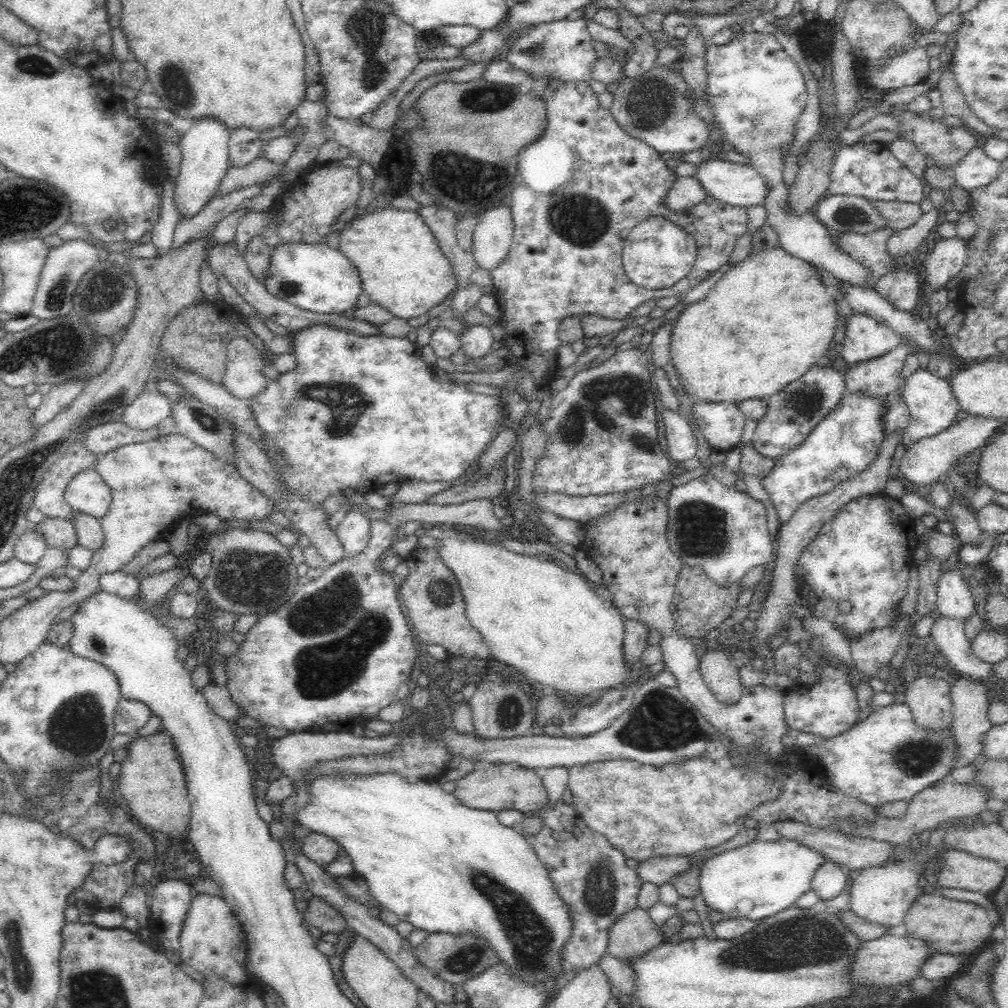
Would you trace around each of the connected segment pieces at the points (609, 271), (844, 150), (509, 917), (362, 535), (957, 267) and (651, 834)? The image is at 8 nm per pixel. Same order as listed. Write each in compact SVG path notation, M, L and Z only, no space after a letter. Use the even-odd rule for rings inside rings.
M554 79L548 83L542 97L547 106L547 125L544 134L521 150L516 186L510 194L512 202L508 206L514 219L510 250L490 272L494 282L492 294L501 311L500 320L504 323L505 332L512 336L509 342L506 340L507 348L511 350L507 364L523 366L537 388L547 387L557 370L556 351L560 345L557 328L563 318L593 314L622 320L636 306L652 298L684 296L725 266L736 240L746 233L749 224L746 207L724 204L708 195L704 202L686 211L670 211L664 205L664 198L678 180L675 169L668 169L661 154L644 141L624 133L612 113L600 107L598 97L588 82ZM651 217L666 218L692 233L697 252L693 269L685 278L672 287L658 290L633 284L626 275L622 260L625 238L636 224Z
M880 142L852 146L843 145L834 158L831 182L826 194L862 196L870 202L874 200L912 202L921 205L927 187L904 164L901 164L888 146Z
M386 771L385 773L374 773L371 775L362 775L360 773L342 773L337 775L320 775L316 777L308 786L307 786L307 798L305 798L305 803L303 806L300 806L296 811L296 820L304 826L304 828L309 828L313 833L323 834L332 840L335 840L337 844L339 844L342 848L342 853L349 856L352 859L353 864L353 872L355 872L358 876L361 876L369 886L372 897L376 899L378 903L380 903L381 907L387 908L390 912L396 914L399 920L405 920L406 922L410 922L414 928L421 928L422 930L426 930L429 933L439 933L445 932L450 934L464 934L470 933L472 935L478 935L478 937L482 937L482 939L488 941L490 943L490 947L496 951L496 957L498 957L498 963L506 963L508 965L508 969L516 975L516 977L520 977L520 981L528 982L530 985L536 987L538 990L543 990L544 988L550 987L549 980L553 980L556 978L560 972L562 972L562 965L564 964L564 960L561 955L562 947L568 942L568 939L572 934L572 923L569 914L568 907L564 905L564 901L560 897L560 894L556 892L556 889L552 886L552 881L550 880L548 871L546 867L540 862L538 855L535 853L533 849L533 845L528 842L522 834L520 834L520 830L518 828L504 826L499 823L497 816L492 811L483 810L482 813L479 813L477 809L472 807L464 806L453 793L448 793L444 791L442 788L442 782L434 781L434 782L424 782L424 781L416 781L415 783L406 781L406 778L392 772Z
M360 507L348 511L341 523L334 528L347 555L362 552L370 538L370 520Z
M958 237L938 238L932 242L932 253L923 262L926 281L934 292L946 289L946 284L958 276L967 261L967 244Z
M690 758L690 760L684 760L684 762L674 762L674 764L666 764L666 766L652 766L638 763L637 761L630 760L604 760L600 762L592 762L591 764L579 765L571 767L569 771L568 788L571 790L573 796L573 806L577 814L582 817L582 820L586 823L588 828L599 832L606 836L609 843L621 852L625 857L634 858L638 861L650 857L661 856L689 856L693 855L699 850L710 848L727 840L730 840L733 836L736 836L742 829L736 820L740 816L746 817L752 809L756 809L758 805L763 805L766 801L773 801L775 798L781 796L781 780L779 778L771 778L771 776L763 776L754 771L748 771L742 769L742 767L734 767L725 763L717 763L710 758Z

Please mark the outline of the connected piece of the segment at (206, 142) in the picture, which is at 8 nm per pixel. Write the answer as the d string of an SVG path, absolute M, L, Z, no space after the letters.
M204 117L194 120L191 128L181 138L182 162L174 188L174 203L180 220L194 217L208 201L214 198L220 182L231 167L229 163L229 141L231 131L220 119Z

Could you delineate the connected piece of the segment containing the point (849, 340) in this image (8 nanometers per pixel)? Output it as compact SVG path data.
M854 312L845 324L842 356L850 364L874 360L902 342L894 329L860 313Z

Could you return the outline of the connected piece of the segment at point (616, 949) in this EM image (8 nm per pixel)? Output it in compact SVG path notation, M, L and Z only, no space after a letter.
M636 907L620 915L609 928L607 954L632 962L651 948L667 942L646 909Z

